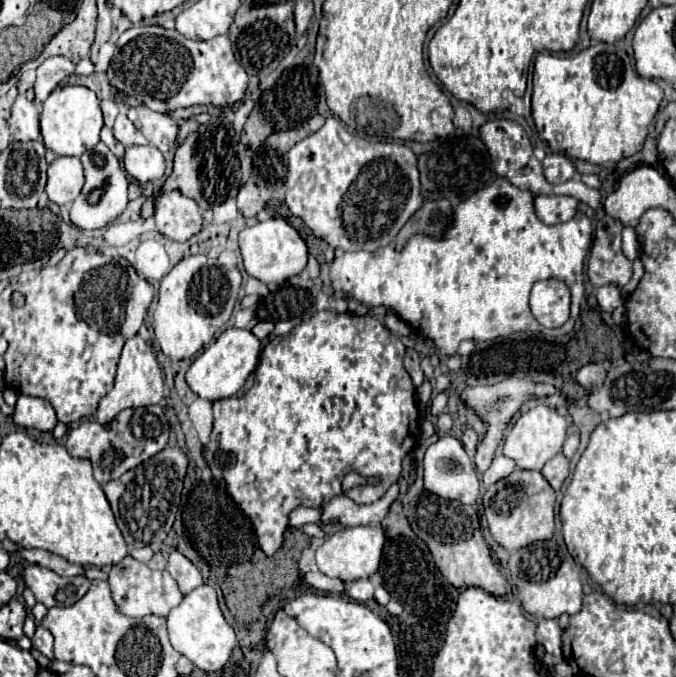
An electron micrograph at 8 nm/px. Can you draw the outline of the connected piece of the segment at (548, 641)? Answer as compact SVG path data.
M542 620L536 630L538 642L546 648L548 654L554 654L558 660L562 660L562 630L556 620Z

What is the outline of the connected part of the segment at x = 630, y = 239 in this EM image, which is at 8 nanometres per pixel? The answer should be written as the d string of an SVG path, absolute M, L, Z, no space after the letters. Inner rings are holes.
M623 228L622 230L622 252L630 261L638 258L640 244L636 232L632 228Z

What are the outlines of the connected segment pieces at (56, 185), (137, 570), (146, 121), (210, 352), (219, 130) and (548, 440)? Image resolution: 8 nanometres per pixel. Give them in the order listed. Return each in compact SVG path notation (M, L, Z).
M58 156L48 168L46 194L58 206L72 202L84 186L84 172L80 158Z
M126 556L120 564L112 566L108 584L110 584L114 604L118 606L118 610L124 616L130 616L130 618L140 618L140 616L148 616L148 614L166 616L184 598L178 588L178 582L166 570L162 570L162 572L150 570L148 564L142 564L142 562L134 560L132 556Z
M136 106L130 108L128 118L132 124L148 138L152 146L156 146L162 152L168 152L176 144L178 136L178 122L172 120L168 114L160 114L150 110L148 106Z
M226 328L214 344L210 344L190 366L186 372L186 382L192 388L192 392L206 400L220 400L234 396L242 390L248 374L258 366L260 358L260 340L250 330L240 328Z
M214 118L208 124L202 124L194 134L190 134L184 144L178 146L174 156L172 174L166 178L160 188L162 194L178 190L184 196L196 200L202 210L222 204L226 198L234 196L242 184L240 160L236 156L236 132L226 118Z
M536 406L522 414L514 428L508 434L508 442L504 442L504 454L516 462L518 468L526 470L542 470L542 466L562 450L566 440L566 420L556 410L546 406Z

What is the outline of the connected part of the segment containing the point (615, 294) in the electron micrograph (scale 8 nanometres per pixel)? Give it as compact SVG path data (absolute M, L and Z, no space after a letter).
M602 286L602 288L598 288L598 292L596 292L596 300L598 300L598 306L600 306L600 310L604 310L604 312L612 313L614 308L618 308L624 300L622 300L622 294L620 294L620 290L616 288L616 286Z

